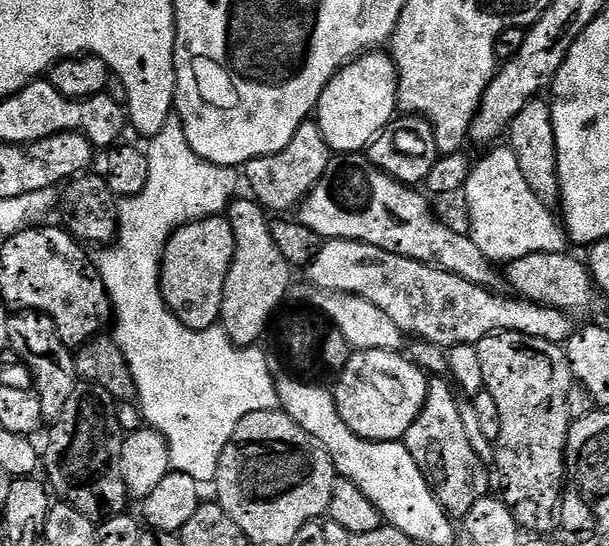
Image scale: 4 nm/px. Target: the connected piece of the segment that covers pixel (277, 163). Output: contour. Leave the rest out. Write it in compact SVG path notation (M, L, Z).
M309 119L302 123L302 127L298 127L294 139L290 139L290 143L286 143L282 151L259 157L243 166L242 177L246 185L252 188L251 196L259 201L265 210L276 215L284 215L289 212L287 209L295 210L308 196L309 191L318 183L318 179L322 179L333 156L319 124Z

